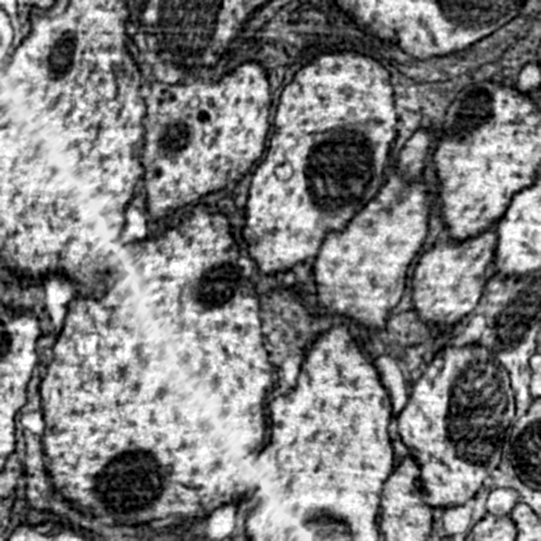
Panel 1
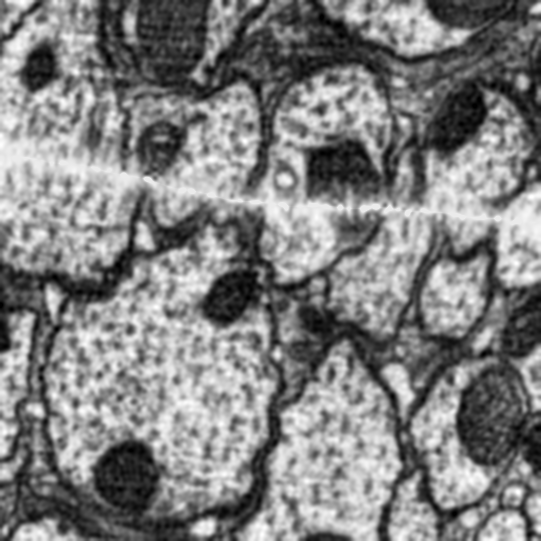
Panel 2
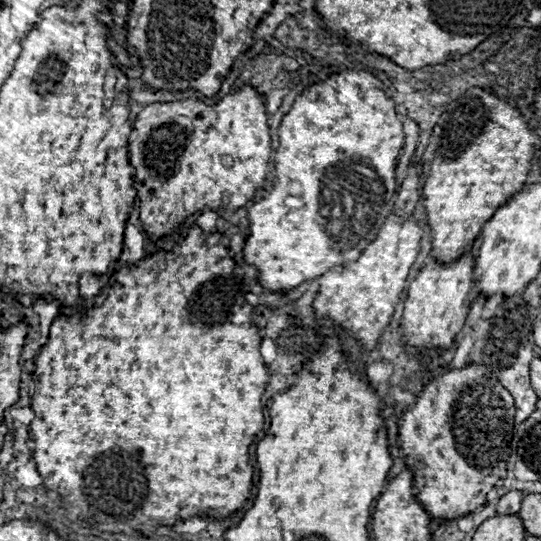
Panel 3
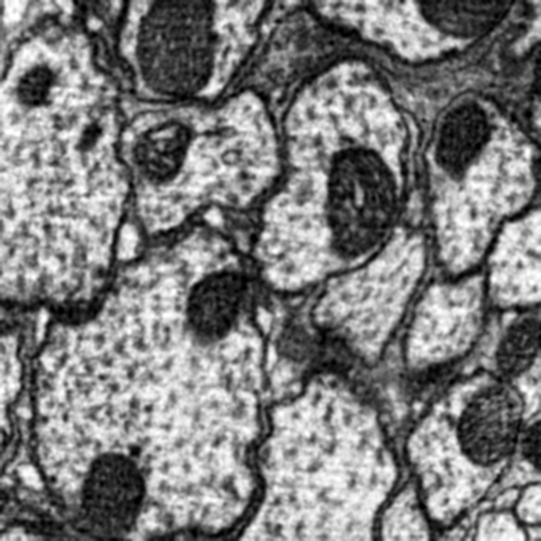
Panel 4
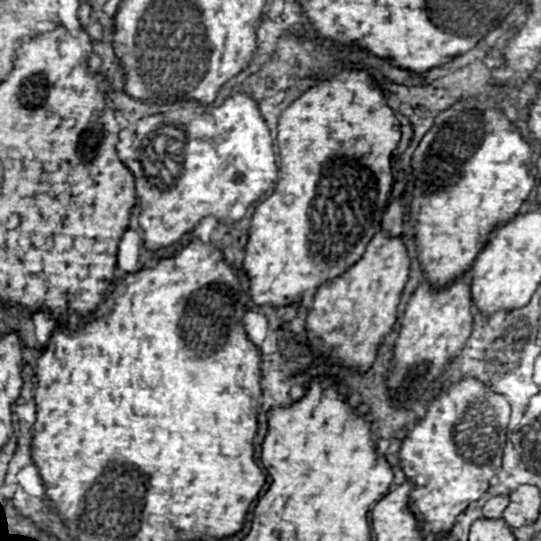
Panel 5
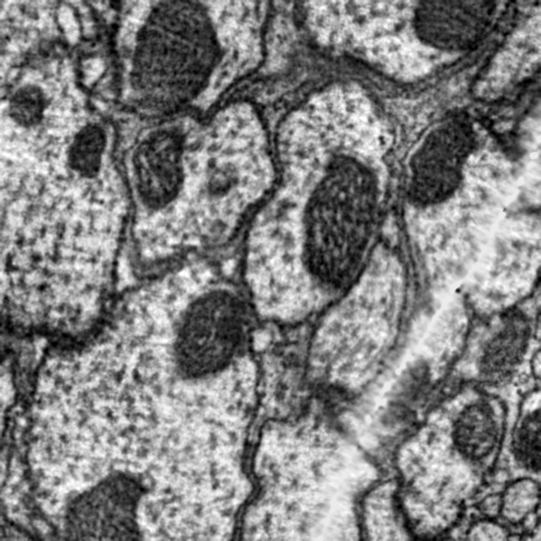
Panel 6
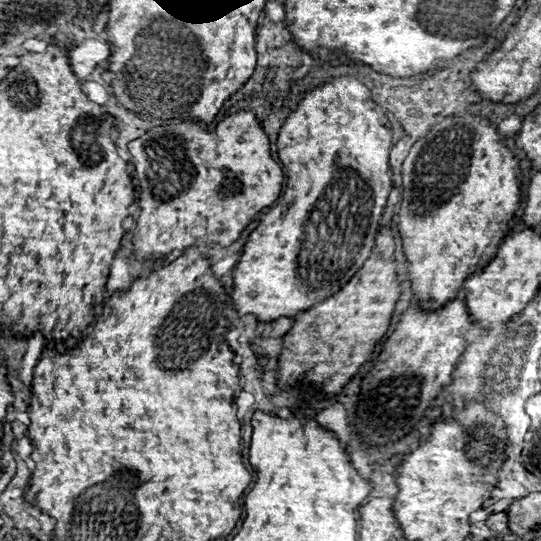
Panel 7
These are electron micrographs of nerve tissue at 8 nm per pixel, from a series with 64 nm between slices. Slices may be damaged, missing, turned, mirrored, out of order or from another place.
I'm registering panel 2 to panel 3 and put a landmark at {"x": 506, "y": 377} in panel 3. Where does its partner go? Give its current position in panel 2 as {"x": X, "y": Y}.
{"x": 519, "y": 374}

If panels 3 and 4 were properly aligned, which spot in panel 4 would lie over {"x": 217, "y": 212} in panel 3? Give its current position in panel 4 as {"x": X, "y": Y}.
{"x": 225, "y": 206}

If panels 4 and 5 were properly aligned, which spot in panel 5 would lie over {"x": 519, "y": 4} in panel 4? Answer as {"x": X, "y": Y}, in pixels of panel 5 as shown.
{"x": 527, "y": 0}

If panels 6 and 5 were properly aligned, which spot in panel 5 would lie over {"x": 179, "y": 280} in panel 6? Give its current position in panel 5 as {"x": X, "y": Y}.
{"x": 179, "y": 271}

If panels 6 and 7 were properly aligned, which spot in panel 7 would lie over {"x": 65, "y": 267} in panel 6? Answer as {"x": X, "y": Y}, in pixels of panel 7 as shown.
{"x": 65, "y": 254}

